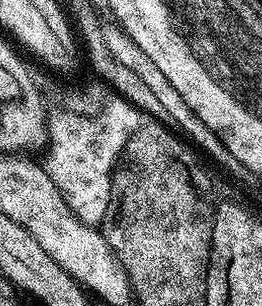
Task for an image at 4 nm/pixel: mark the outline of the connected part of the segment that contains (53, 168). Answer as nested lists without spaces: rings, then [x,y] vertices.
[[[115,95],[105,104],[105,109],[97,116],[62,114],[59,121],[52,120],[48,126],[47,160],[45,166],[53,183],[65,197],[66,204],[74,215],[91,226],[102,224],[108,211],[111,196],[111,175],[128,141],[136,134],[143,123],[143,115],[128,100]]]

